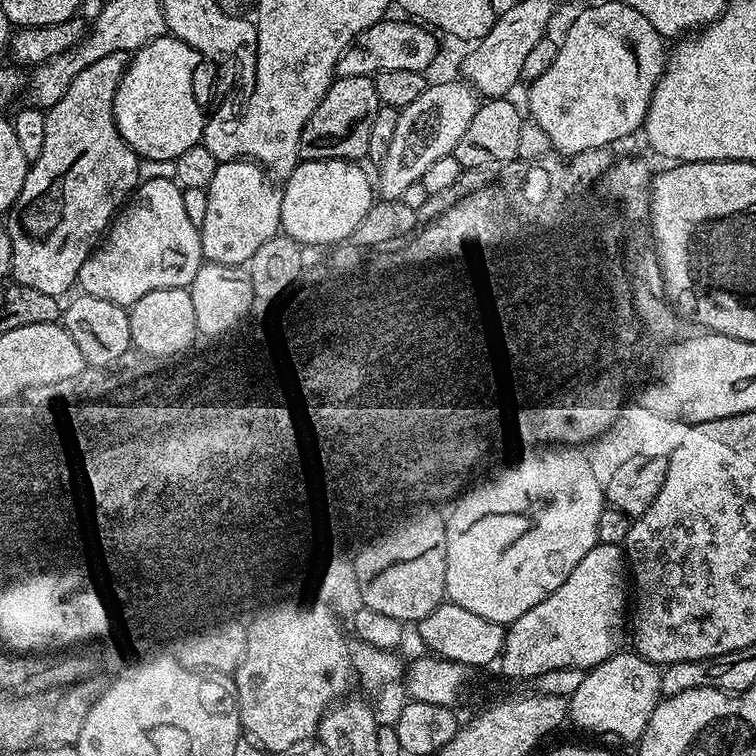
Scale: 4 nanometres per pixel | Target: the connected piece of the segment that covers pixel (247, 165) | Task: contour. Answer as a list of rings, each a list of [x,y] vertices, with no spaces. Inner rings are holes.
[[[246,159],[217,163],[206,191],[206,218],[198,225],[205,261],[229,266],[247,265],[258,246],[281,231],[281,189],[259,164]]]

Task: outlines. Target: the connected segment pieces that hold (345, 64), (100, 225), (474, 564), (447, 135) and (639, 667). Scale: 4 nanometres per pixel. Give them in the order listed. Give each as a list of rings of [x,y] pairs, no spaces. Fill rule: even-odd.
[[[385,18],[359,37],[351,48],[344,51],[344,56],[336,67],[336,76],[375,77],[376,73],[386,70],[414,70],[415,72],[428,70],[432,59],[436,56],[435,38],[437,37],[419,23],[409,22],[404,18],[399,19]]]
[[[116,52],[86,66],[86,70],[70,82],[58,103],[44,112],[46,139],[42,154],[31,161],[26,182],[14,206],[6,213],[12,243],[11,275],[15,283],[42,290],[42,294],[63,297],[63,292],[70,291],[79,281],[86,258],[96,251],[112,227],[116,213],[128,203],[141,183],[138,174],[141,157],[122,139],[114,118],[114,98],[129,59],[129,53]]]
[[[521,451],[516,464],[505,463],[504,474],[499,479],[489,475],[485,484],[476,484],[472,489],[464,490],[455,498],[452,505],[446,509],[443,527],[444,552],[444,591],[451,603],[462,606],[462,610],[471,610],[478,614],[478,618],[486,618],[495,624],[509,626],[522,614],[537,606],[546,599],[548,595],[554,594],[556,590],[569,578],[571,571],[578,566],[578,562],[585,558],[586,554],[597,541],[598,518],[606,507],[606,492],[601,484],[594,478],[590,470],[590,462],[585,455],[576,455],[576,452],[545,452],[529,453]]]
[[[448,80],[445,84],[433,83],[422,94],[422,98],[399,109],[400,117],[398,126],[394,126],[390,150],[379,165],[378,192],[383,199],[401,199],[410,186],[423,181],[438,158],[446,158],[455,153],[458,138],[466,134],[466,126],[470,126],[470,118],[474,118],[478,107],[477,93],[467,83],[457,80]]]
[[[620,650],[595,668],[589,668],[585,671],[582,684],[567,697],[567,719],[573,720],[578,727],[585,728],[588,732],[609,732],[610,735],[617,736],[620,740],[636,742],[639,741],[644,732],[644,727],[648,725],[650,714],[662,699],[660,690],[661,669],[645,660],[643,656],[637,656],[635,651],[627,651]]]

